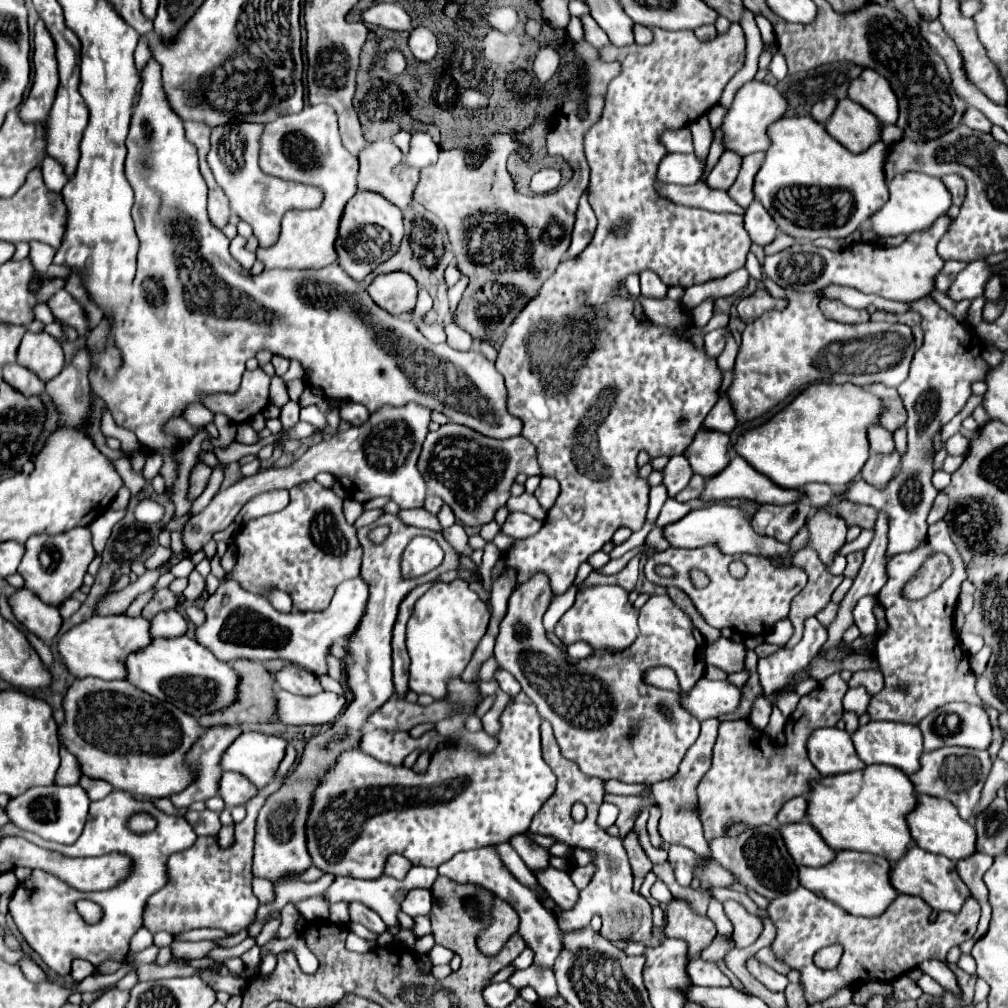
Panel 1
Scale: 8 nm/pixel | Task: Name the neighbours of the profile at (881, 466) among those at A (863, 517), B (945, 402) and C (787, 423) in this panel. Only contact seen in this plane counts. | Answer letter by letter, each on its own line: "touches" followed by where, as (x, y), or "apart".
A: apart
B: touches (889, 480)
C: touches (865, 464)

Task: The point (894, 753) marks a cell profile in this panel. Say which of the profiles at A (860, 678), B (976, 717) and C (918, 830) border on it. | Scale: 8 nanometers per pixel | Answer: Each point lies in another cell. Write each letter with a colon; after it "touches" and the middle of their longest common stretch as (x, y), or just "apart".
A: apart
B: touches (922, 737)
C: apart

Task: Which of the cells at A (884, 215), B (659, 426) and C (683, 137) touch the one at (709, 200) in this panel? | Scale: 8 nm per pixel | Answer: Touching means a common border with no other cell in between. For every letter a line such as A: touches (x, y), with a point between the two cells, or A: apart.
A: apart
B: touches (692, 206)
C: apart

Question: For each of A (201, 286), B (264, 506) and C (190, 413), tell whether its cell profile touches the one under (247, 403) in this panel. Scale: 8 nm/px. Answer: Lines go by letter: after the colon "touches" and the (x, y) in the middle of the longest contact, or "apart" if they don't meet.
A: touches (225, 392)
B: apart
C: touches (207, 408)

